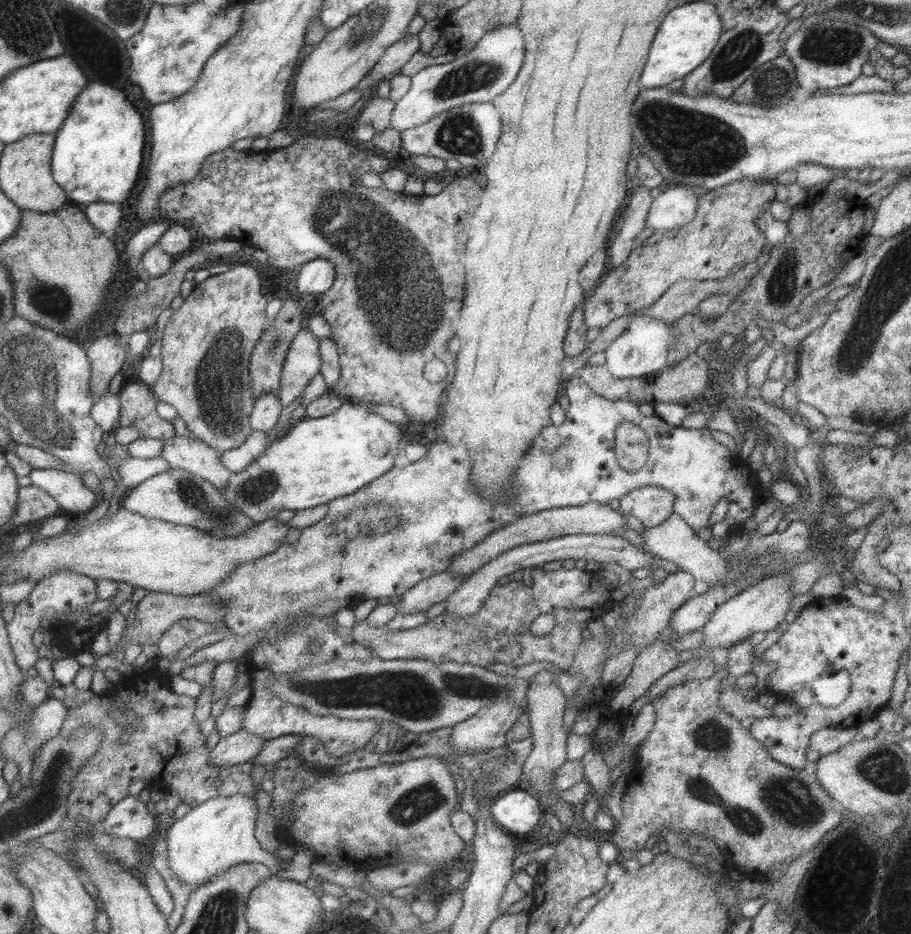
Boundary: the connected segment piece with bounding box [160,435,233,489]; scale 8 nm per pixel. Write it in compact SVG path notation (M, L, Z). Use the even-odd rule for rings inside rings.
M173 435L171 438L163 441L160 456L167 461L169 467L189 471L191 474L204 478L211 486L221 489L227 484L227 479L233 472L221 466L219 453L220 451L216 448L211 448L208 444L193 436Z

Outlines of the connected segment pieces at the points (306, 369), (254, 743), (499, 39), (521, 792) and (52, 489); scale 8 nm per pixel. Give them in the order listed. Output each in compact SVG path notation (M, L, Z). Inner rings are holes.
M304 325L292 338L282 362L276 392L276 397L283 407L295 398L301 397L307 381L318 373L320 363L318 339Z
M239 729L217 741L208 752L207 765L218 768L241 765L260 751L261 745L266 740L267 738L259 738L246 730Z
M513 22L509 26L497 27L491 32L484 32L484 36L479 38L479 42L471 50L457 53L454 60L445 64L425 66L423 70L419 70L414 76L411 76L411 86L408 92L394 104L390 114L390 127L401 132L423 124L442 110L465 103L489 102L513 83L521 62L523 62L523 36L517 28L517 22Z
M517 786L497 796L491 807L491 816L505 832L527 834L543 823L543 812L533 792Z
M31 469L27 476L32 486L45 490L52 497L54 506L75 517L89 512L100 500L81 483L77 475L69 471Z

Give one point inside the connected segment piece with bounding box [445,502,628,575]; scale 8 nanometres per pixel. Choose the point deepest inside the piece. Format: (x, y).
(592, 518)

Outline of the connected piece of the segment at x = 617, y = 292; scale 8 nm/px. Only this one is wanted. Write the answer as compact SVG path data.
M743 178L728 185L708 189L698 197L694 217L687 224L664 231L661 238L653 244L635 244L630 255L619 266L607 269L597 288L581 304L584 325L587 328L603 328L614 318L645 308L653 304L677 279L724 279L729 276L728 271L755 260L766 243L766 238L754 225L754 218L767 211L773 202L774 185L774 182L767 179L754 181Z

